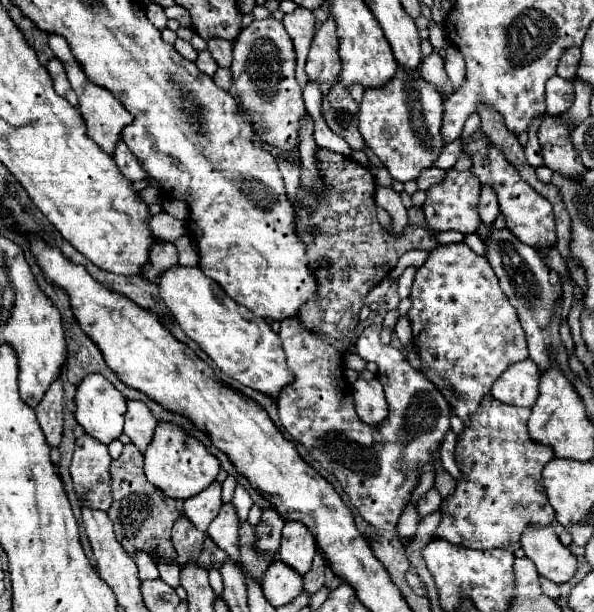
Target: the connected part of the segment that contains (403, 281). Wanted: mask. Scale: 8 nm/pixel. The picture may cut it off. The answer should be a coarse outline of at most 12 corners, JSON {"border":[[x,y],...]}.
{"border":[[407,267],[399,277],[399,299],[407,299],[411,291],[415,267]]}

